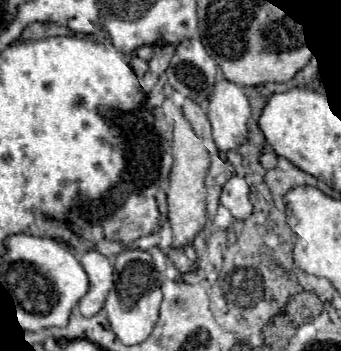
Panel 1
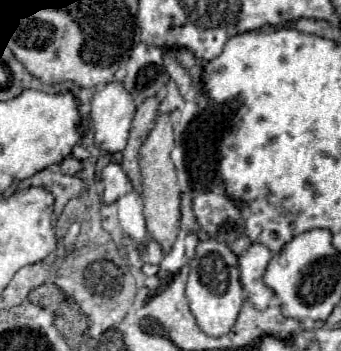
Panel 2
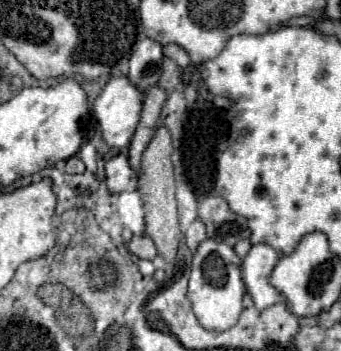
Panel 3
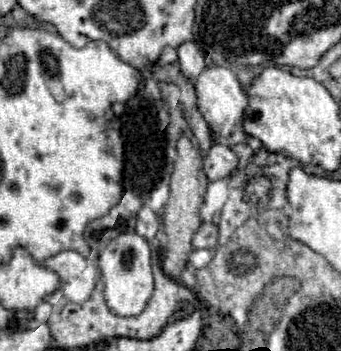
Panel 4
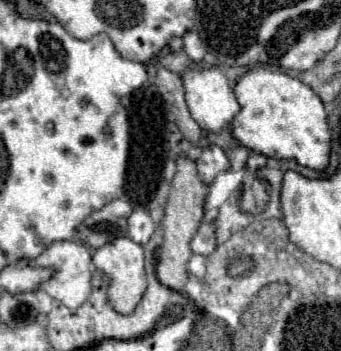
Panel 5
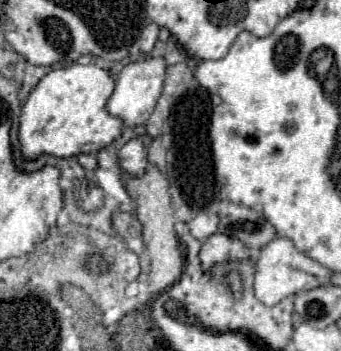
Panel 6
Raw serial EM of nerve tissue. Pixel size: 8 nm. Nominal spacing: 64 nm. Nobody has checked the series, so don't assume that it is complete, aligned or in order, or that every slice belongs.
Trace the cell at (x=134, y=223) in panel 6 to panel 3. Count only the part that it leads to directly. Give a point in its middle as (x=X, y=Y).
(x=140, y=246)

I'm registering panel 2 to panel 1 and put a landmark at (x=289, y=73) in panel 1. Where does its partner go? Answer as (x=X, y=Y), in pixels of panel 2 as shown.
(x=45, y=79)

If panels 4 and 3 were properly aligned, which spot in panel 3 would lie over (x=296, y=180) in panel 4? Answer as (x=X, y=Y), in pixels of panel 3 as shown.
(x=48, y=186)

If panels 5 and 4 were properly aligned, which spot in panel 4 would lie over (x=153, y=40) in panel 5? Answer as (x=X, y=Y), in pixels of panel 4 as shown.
(x=149, y=46)

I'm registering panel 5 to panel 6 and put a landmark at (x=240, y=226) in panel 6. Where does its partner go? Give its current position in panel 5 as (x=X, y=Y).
(x=100, y=226)

